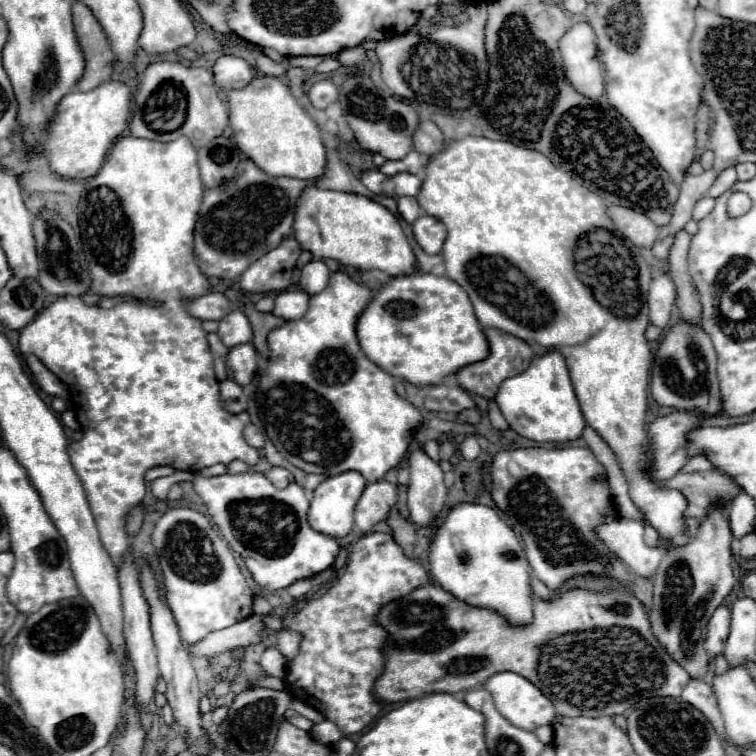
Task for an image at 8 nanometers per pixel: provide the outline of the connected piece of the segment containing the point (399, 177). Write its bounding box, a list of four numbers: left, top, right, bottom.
[394,174,422,196]

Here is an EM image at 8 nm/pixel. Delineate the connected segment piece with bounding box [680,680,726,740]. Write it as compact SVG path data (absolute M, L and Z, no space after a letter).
M690 680L686 684L686 688L682 690L682 696L680 698L684 702L696 706L710 720L710 724L714 726L714 730L718 732L718 736L726 740L724 722L722 722L722 716L720 716L720 710L718 710L714 688L708 682L704 682L704 680Z

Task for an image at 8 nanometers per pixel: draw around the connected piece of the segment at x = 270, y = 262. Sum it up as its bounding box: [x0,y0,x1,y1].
[240,236,300,292]

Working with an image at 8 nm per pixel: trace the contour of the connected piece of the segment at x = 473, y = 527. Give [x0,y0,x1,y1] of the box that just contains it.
[430,504,532,626]

